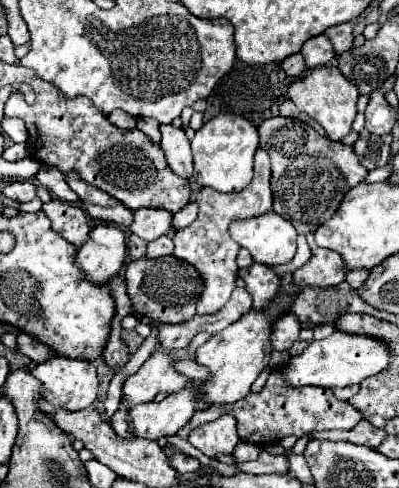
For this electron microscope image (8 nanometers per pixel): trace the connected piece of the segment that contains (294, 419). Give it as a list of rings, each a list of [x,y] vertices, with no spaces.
[[[271,371],[265,387],[261,393],[249,393],[237,403],[231,405],[211,405],[203,411],[197,411],[193,419],[177,433],[179,437],[187,439],[189,431],[209,423],[213,419],[219,419],[221,415],[231,413],[237,419],[237,429],[239,437],[247,443],[257,443],[257,445],[267,445],[273,441],[279,441],[287,435],[303,437],[313,431],[325,431],[325,429],[353,429],[361,421],[361,413],[353,409],[349,403],[339,401],[331,389],[317,389],[317,387],[289,387],[283,379],[281,371]]]

